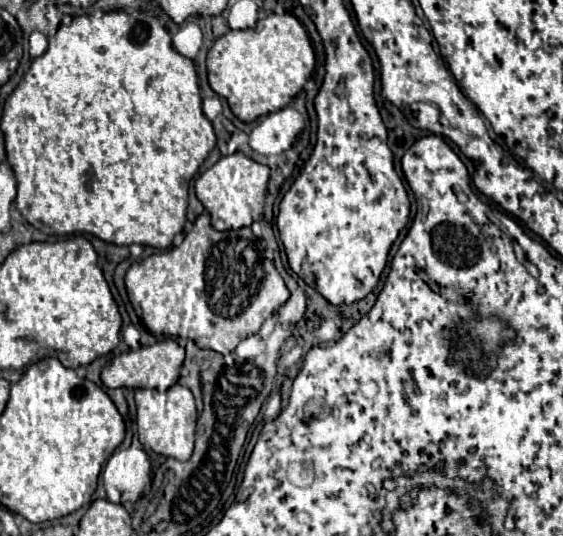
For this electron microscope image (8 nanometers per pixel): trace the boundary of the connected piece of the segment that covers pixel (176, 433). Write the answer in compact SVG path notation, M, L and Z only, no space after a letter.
M174 384L166 392L158 390L136 390L136 408L138 408L138 436L140 444L146 450L152 450L162 456L170 456L176 460L188 460L194 448L194 430L196 430L196 404L194 396L188 388Z

